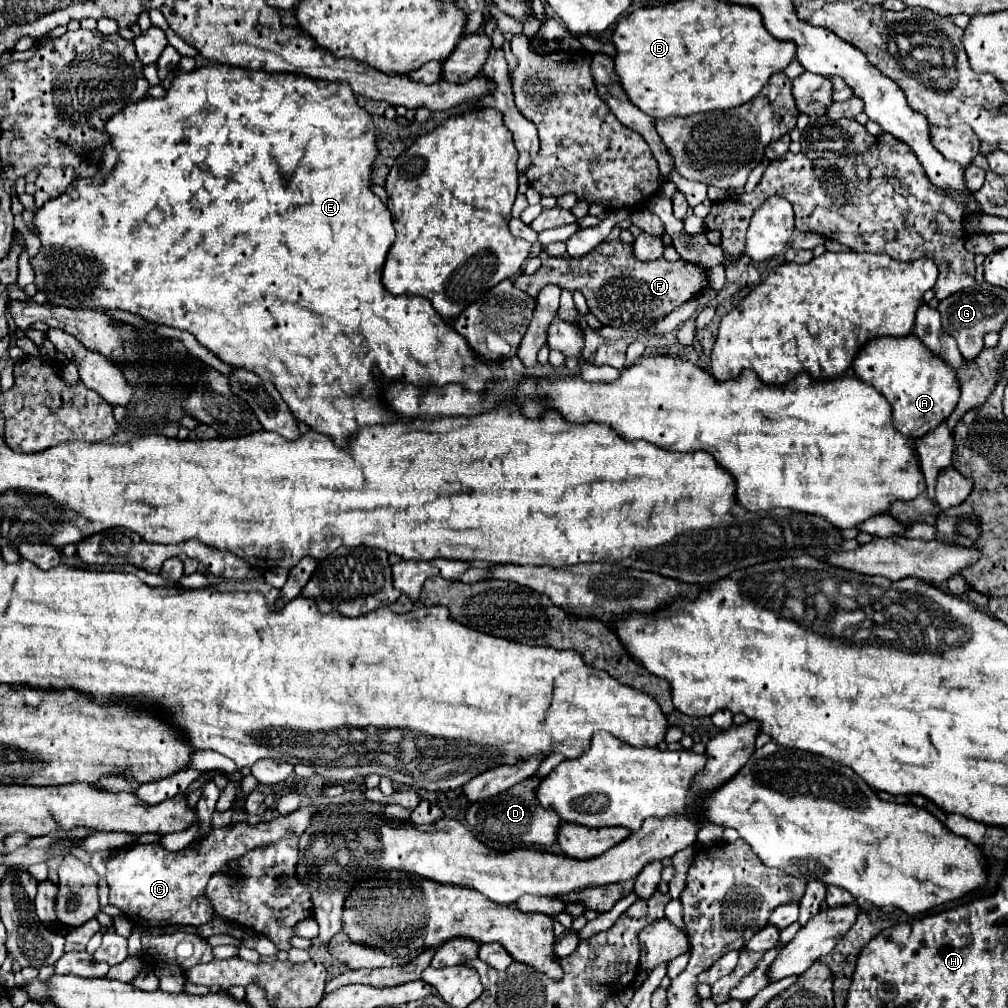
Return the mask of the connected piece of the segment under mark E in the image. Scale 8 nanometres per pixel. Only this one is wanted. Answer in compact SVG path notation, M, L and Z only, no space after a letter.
M206 65L174 77L166 97L148 97L146 101L128 105L110 117L106 131L112 137L110 145L90 155L92 159L100 159L102 173L92 179L76 179L66 193L48 201L34 217L42 247L40 253L30 259L30 265L40 275L34 283L46 293L48 303L72 309L122 309L154 323L190 331L224 363L244 367L264 381L272 381L294 413L294 419L330 437L338 449L350 447L350 437L354 437L360 427L400 421L400 415L386 407L382 397L384 383L400 381L416 387L444 387L458 383L470 391L486 391L486 387L496 381L488 365L484 365L470 345L466 345L466 337L454 333L454 327L432 309L426 297L396 297L382 285L382 265L390 245L394 243L394 227L388 207L370 189L372 165L378 157L376 129L368 111L356 103L350 85L302 77L296 73L266 73L232 65Z

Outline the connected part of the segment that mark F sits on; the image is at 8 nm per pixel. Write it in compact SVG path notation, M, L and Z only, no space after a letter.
M612 239L604 241L598 245L598 249L594 249L594 253L580 259L574 259L570 255L546 257L534 275L522 273L514 279L514 285L532 297L536 297L538 291L548 283L556 283L564 289L578 289L584 293L590 313L594 313L602 325L624 331L648 329L644 327L644 321L656 323L658 319L664 319L708 287L708 275L702 265L684 259L666 261L664 257L658 261L638 261L632 247L632 243Z

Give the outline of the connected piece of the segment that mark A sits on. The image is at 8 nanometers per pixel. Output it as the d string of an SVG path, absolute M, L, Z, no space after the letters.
M916 335L876 337L868 341L854 359L854 373L868 385L886 395L894 407L896 429L912 439L934 431L958 405L960 385L958 371L950 367L938 353L924 347Z

